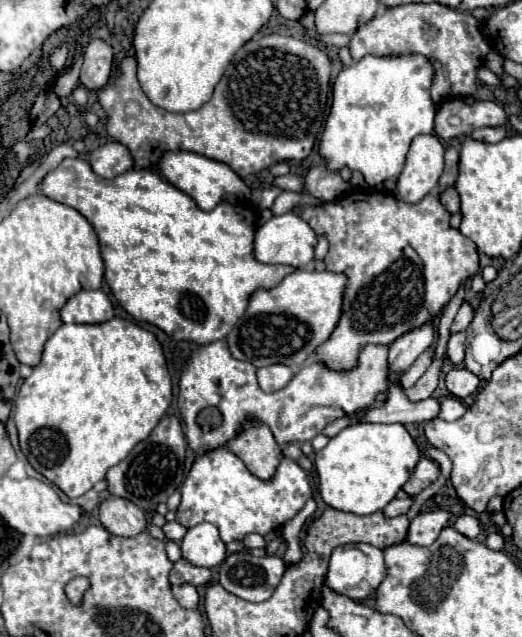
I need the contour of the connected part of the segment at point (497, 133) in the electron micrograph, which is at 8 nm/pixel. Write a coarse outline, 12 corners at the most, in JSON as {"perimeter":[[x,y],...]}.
{"perimeter":[[479,128],[469,136],[477,142],[501,142],[505,128]]}

